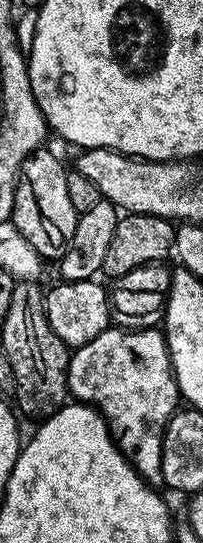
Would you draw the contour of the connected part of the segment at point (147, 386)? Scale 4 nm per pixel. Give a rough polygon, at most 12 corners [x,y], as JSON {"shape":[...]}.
{"shape":[[110,328],[69,355],[138,476],[160,487],[179,409],[164,333]]}

